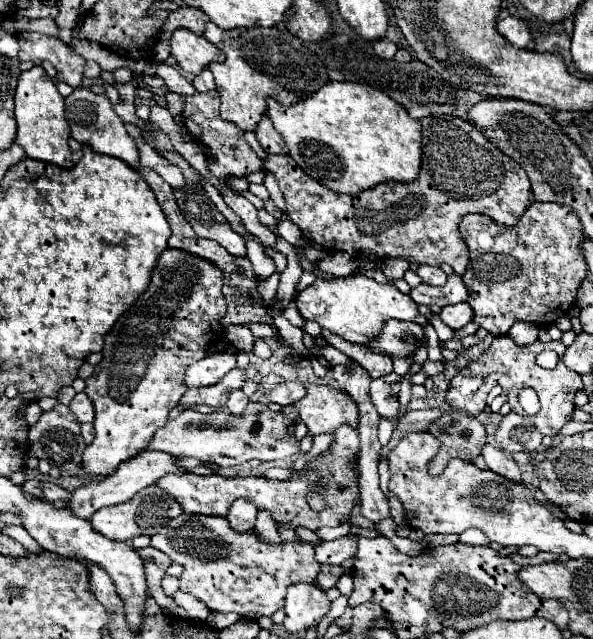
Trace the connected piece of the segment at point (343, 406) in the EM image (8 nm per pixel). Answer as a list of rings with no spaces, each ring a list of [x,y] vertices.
[[[304,383],[306,395],[294,403],[312,435],[336,431],[342,423],[356,425],[356,403],[344,391],[328,385]]]

